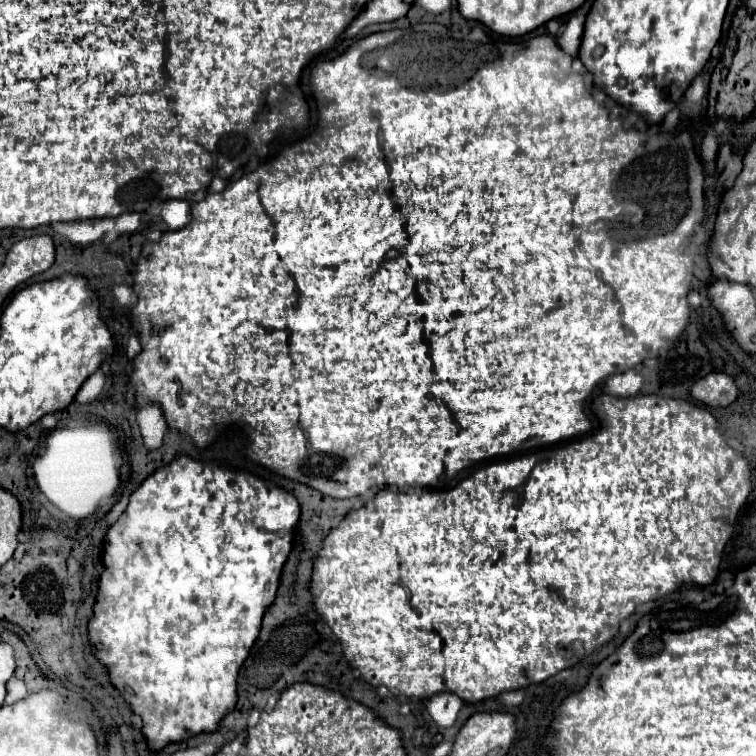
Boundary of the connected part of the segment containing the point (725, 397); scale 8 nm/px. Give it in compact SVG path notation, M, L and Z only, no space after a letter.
M710 373L704 379L698 379L690 387L690 397L696 403L704 403L708 407L728 407L734 403L738 395L738 387L732 377L724 373Z

